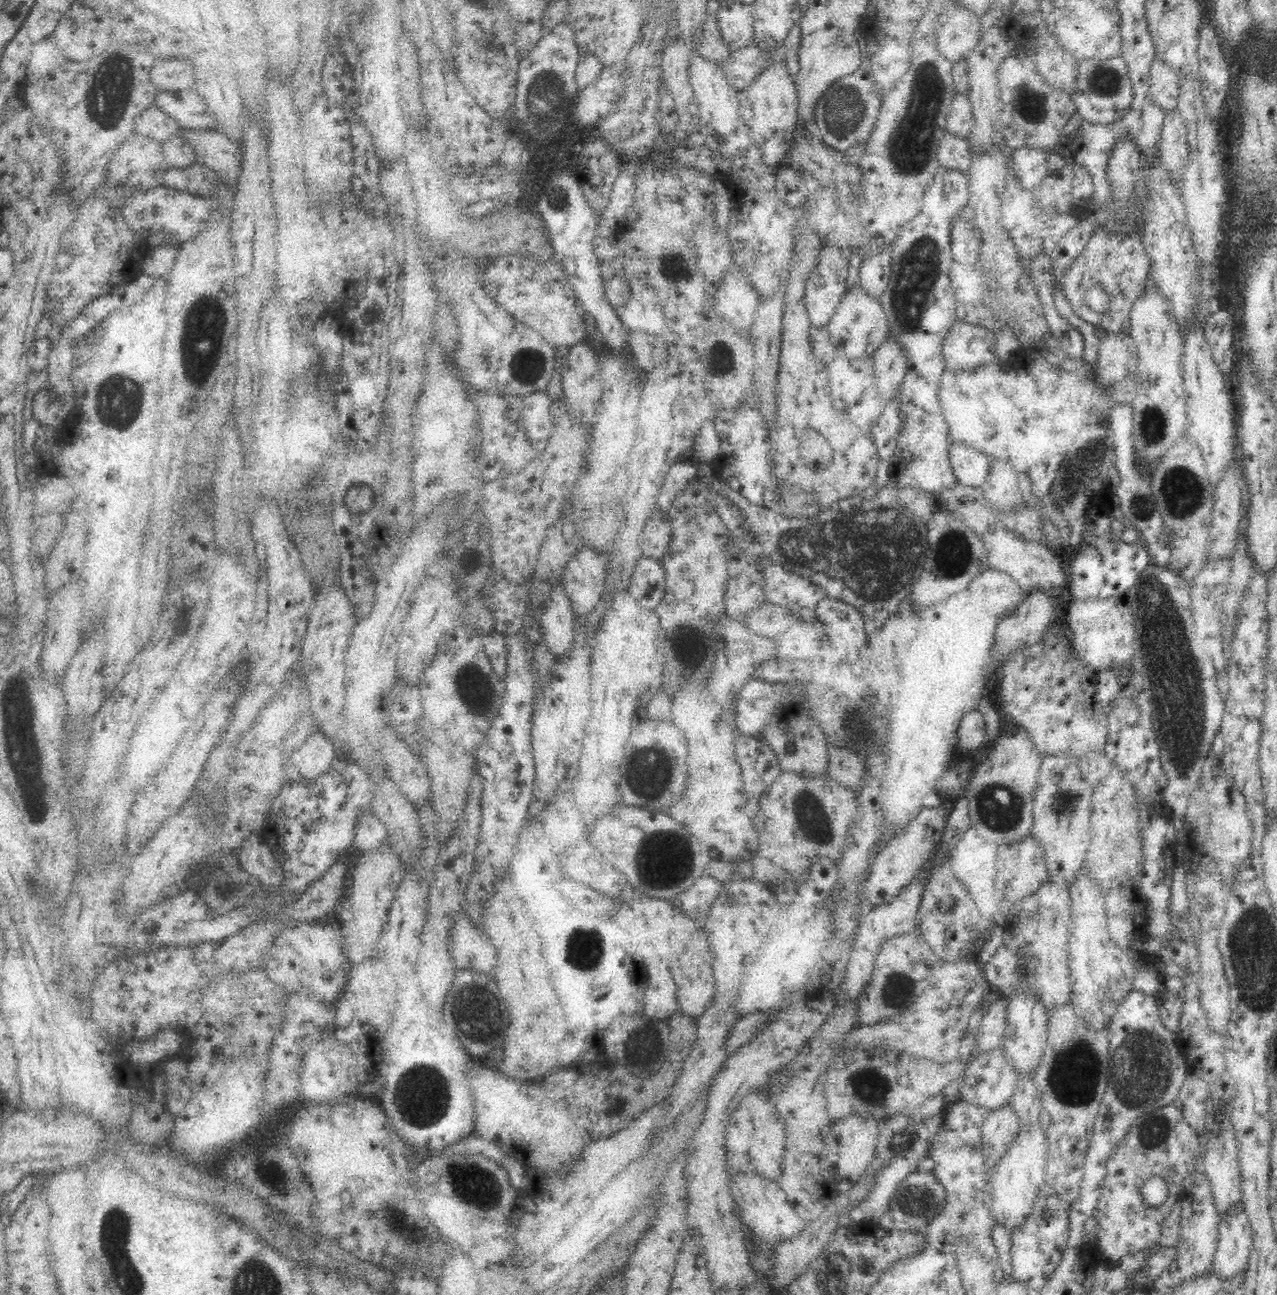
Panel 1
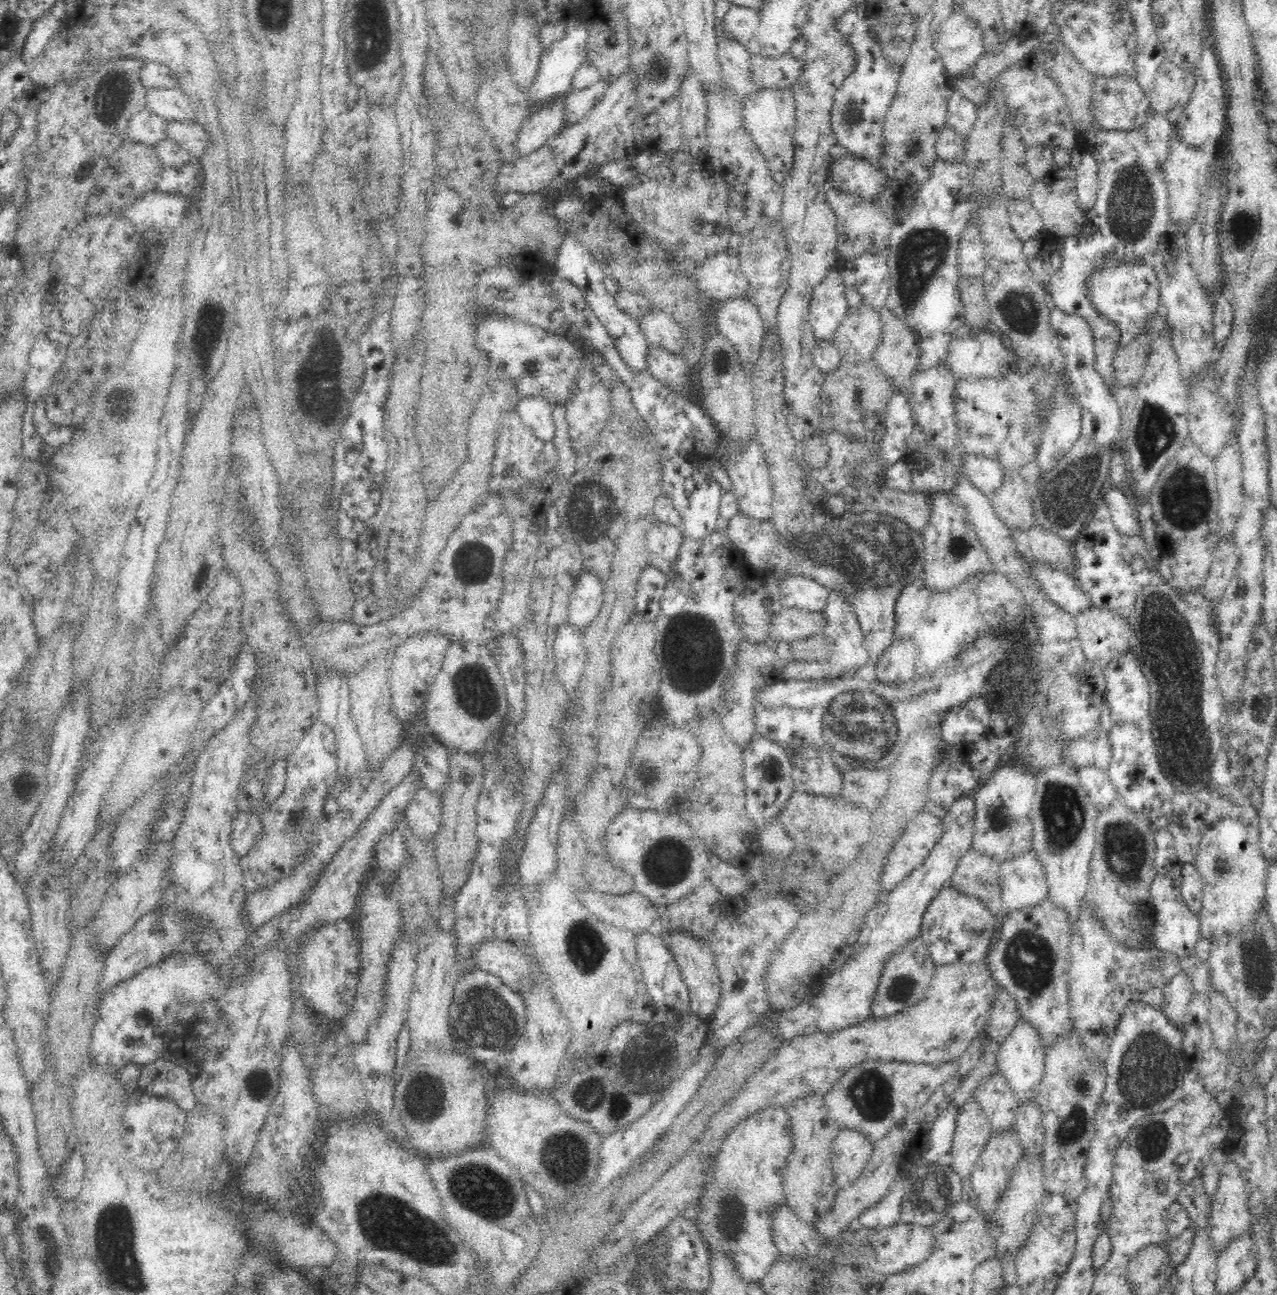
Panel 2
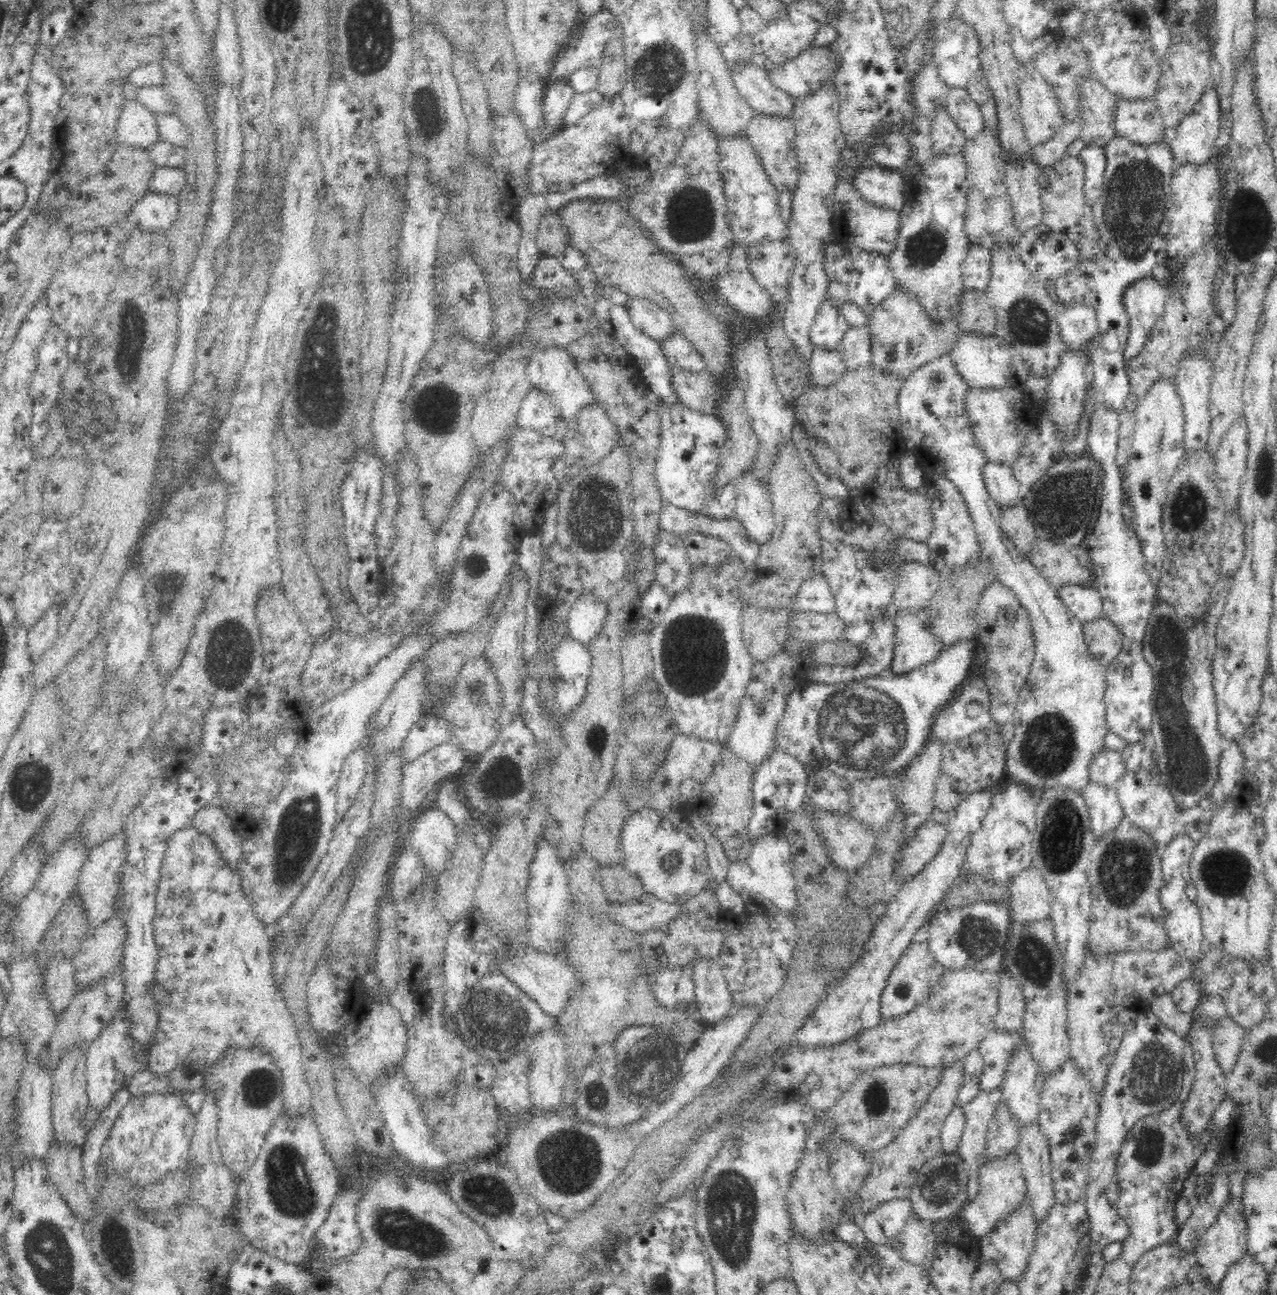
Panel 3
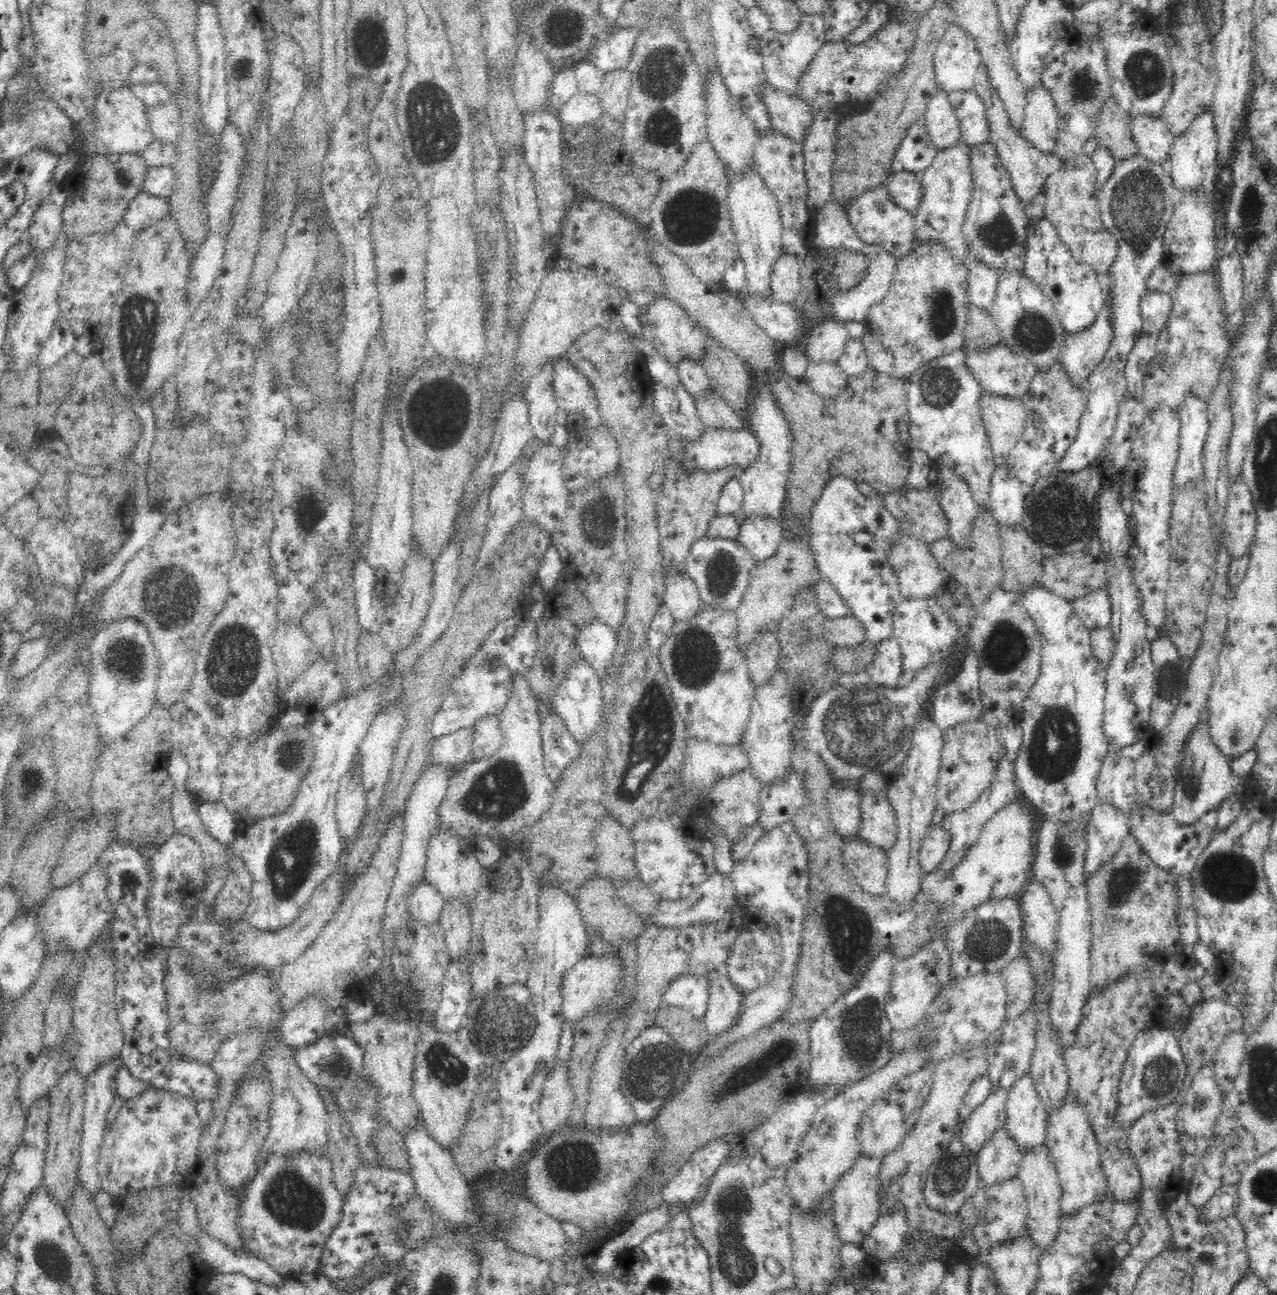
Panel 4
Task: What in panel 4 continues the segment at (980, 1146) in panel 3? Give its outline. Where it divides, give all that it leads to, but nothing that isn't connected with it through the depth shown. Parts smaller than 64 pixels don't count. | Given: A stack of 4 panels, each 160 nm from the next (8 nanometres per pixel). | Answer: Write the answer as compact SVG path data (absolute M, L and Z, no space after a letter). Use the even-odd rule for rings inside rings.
M993 1086L988 1098L962 1124L960 1139L968 1150L977 1153L996 1129L1005 1126L1008 1095L1006 1089Z

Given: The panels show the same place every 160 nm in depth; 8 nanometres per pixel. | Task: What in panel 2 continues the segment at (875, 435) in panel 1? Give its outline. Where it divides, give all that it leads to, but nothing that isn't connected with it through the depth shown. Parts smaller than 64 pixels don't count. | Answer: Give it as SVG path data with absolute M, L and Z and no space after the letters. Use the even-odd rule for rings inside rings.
M894 394L890 398L890 404L886 408L886 436L880 446L882 458L886 458L884 468L890 468L894 462L903 457L902 450L906 446L906 440L912 436L914 418L912 408L908 404L908 398L904 394Z

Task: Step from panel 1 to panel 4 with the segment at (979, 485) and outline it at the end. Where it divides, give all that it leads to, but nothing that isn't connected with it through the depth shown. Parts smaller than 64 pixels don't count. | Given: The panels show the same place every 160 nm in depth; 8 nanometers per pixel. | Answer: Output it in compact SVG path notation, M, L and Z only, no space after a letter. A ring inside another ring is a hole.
M996 466L991 476L991 510L1002 528L1020 526L1025 517L1022 483L1010 468Z

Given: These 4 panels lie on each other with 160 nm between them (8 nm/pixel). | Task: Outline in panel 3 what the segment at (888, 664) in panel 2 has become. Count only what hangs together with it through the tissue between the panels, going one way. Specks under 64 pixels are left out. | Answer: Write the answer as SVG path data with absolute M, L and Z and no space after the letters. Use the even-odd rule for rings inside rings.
M927 607L916 612L895 613L895 645L891 672L906 674L933 661L942 651L940 637L932 632L932 618Z

